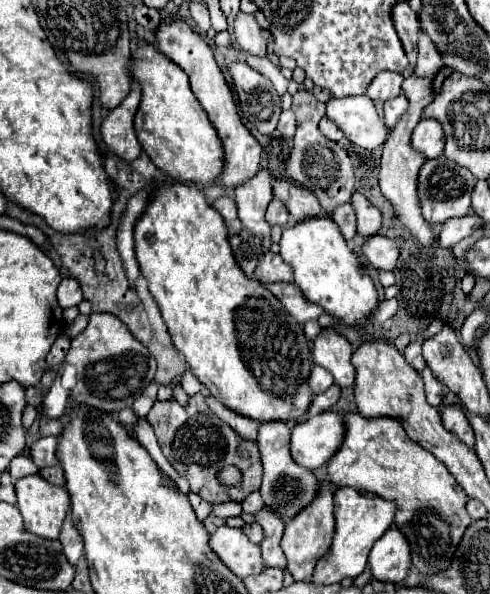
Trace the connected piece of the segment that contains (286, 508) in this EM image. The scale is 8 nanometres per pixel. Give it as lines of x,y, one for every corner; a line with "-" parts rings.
282,421
260,423
258,449
260,449
260,459
262,459
262,471
264,471
260,495
264,501
264,507
272,509
282,519
296,517
296,513
300,513
300,509
304,509
310,501
314,501
314,497
320,489
320,481
322,481
314,471
304,469
304,467
296,465
296,461
292,461
288,437
290,437
290,429
286,427
286,423
282,423

